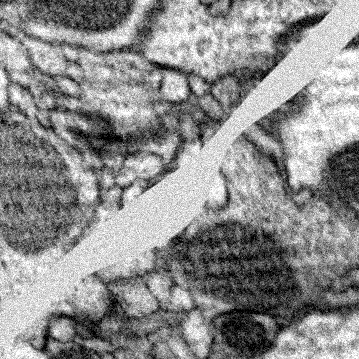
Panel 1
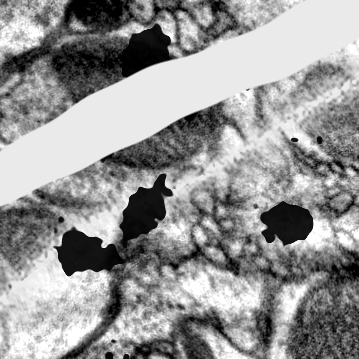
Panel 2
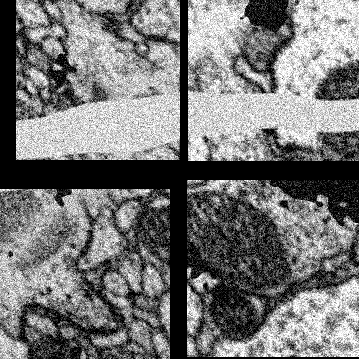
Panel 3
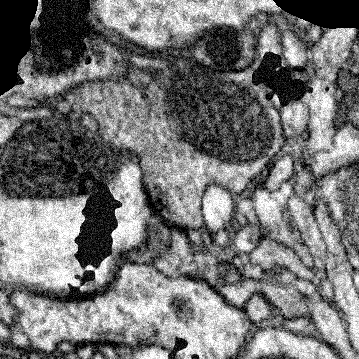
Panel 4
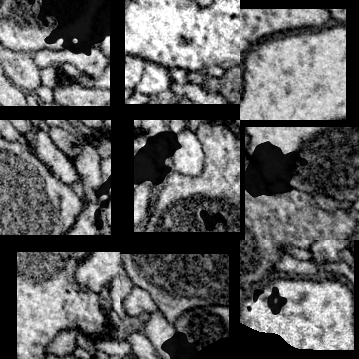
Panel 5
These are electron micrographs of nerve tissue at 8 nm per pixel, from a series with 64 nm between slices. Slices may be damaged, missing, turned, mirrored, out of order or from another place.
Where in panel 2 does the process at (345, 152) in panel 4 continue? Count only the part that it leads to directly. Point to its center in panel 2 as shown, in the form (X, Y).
(237, 104)

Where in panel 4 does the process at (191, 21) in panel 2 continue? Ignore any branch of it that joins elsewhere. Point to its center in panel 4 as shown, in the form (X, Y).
(293, 117)

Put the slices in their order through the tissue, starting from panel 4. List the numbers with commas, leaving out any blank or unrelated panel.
4, 5, 1, 3, 2

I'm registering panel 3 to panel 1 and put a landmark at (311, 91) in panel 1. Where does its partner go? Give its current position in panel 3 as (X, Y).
(292, 17)

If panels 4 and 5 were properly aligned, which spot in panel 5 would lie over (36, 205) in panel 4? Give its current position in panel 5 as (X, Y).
(332, 115)

